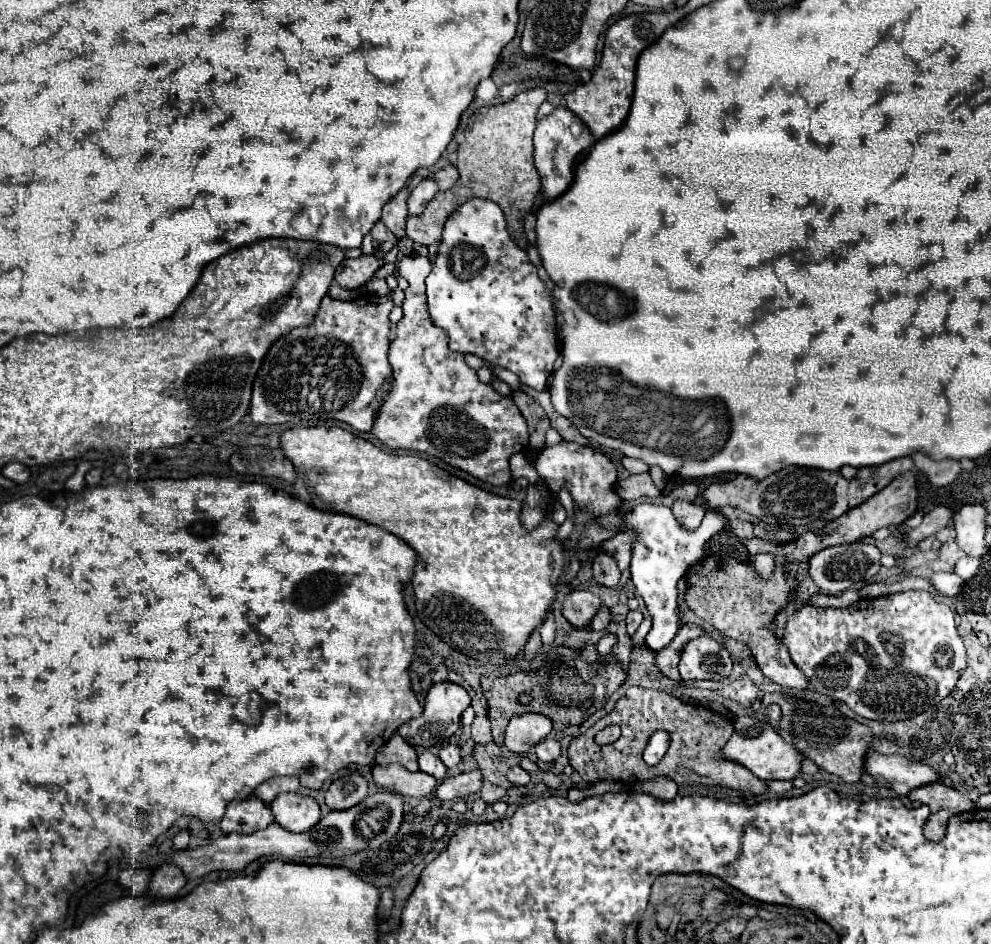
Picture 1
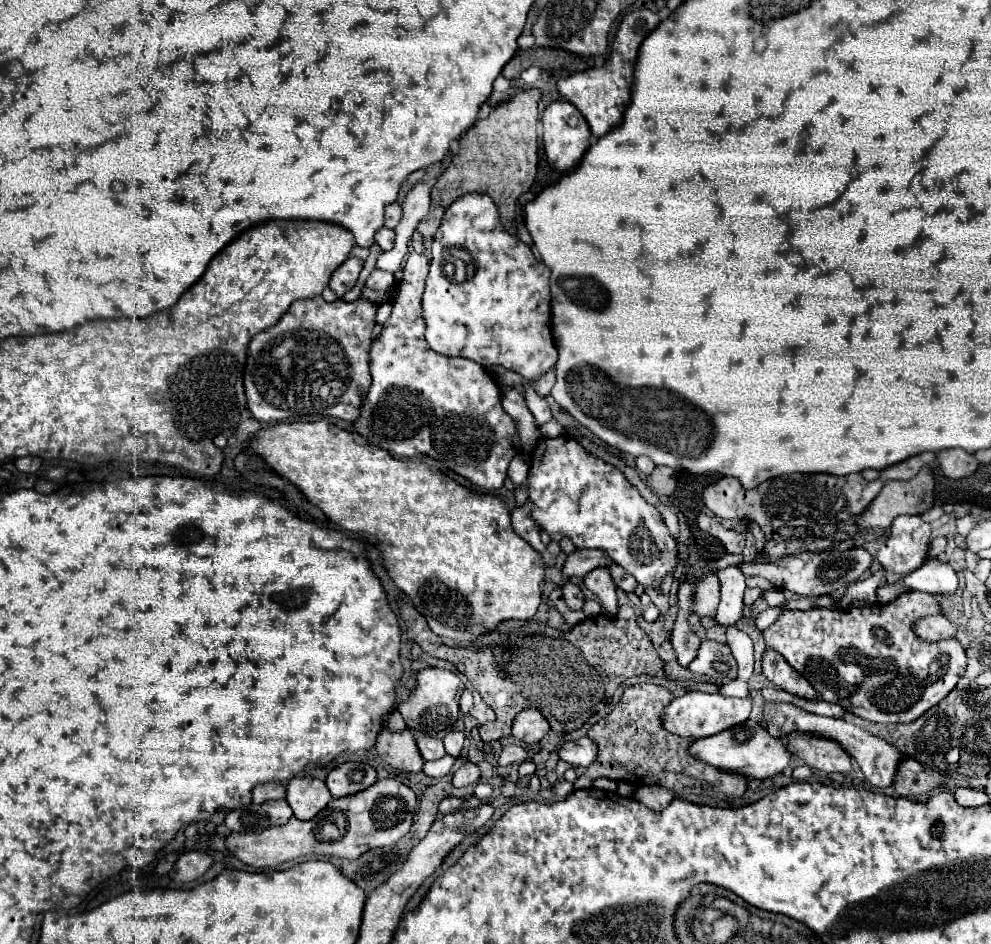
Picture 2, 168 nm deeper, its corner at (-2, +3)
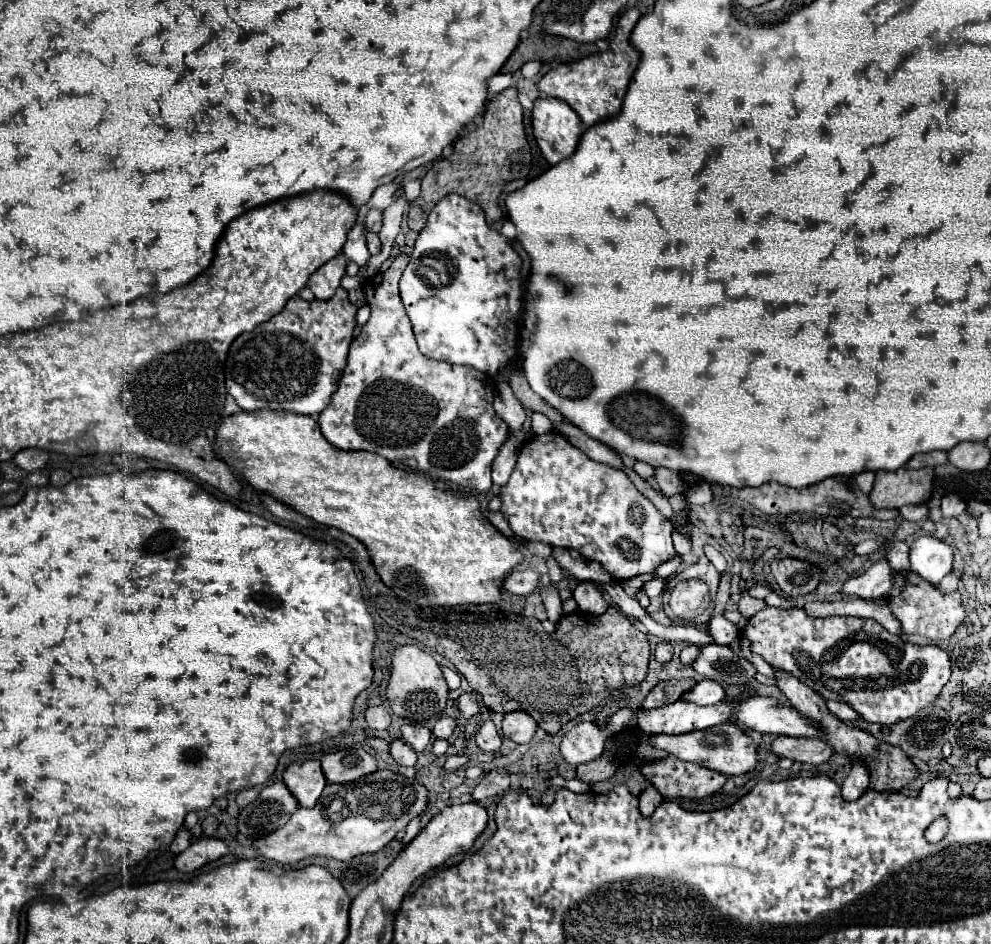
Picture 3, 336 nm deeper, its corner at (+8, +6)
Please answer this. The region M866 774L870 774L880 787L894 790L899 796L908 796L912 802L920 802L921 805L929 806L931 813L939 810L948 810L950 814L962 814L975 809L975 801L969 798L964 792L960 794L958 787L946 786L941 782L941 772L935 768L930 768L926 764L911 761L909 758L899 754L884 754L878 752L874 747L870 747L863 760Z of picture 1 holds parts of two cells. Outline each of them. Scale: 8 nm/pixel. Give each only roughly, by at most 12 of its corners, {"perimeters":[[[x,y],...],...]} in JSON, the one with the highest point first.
{"perimeters":[[[870,747],[866,774],[899,796],[941,781],[941,772]],[[941,781],[910,791],[912,802],[929,806],[931,813],[962,814],[975,801],[958,787]]]}

